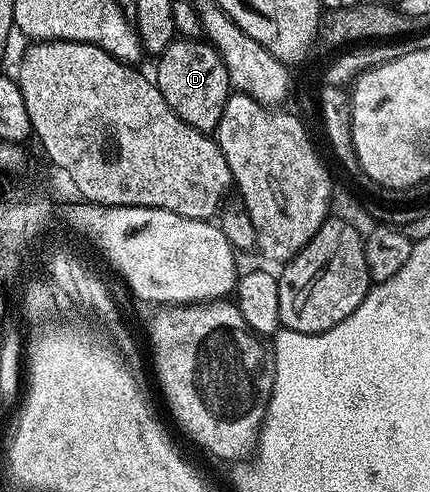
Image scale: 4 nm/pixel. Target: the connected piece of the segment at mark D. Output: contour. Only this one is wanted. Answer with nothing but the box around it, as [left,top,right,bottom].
[153,39,233,135]

